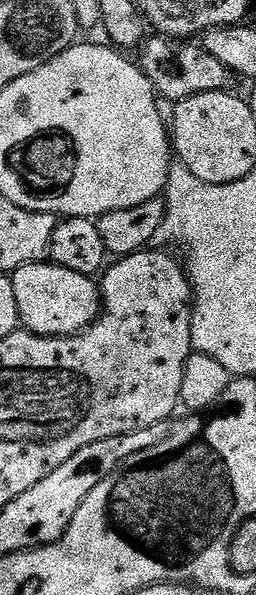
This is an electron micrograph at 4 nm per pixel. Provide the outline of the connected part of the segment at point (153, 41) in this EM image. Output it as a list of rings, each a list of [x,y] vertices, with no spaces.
[[[153,34],[141,45],[139,55],[139,67],[153,83],[153,91],[162,101],[176,102],[191,98],[195,94],[223,92],[234,87],[234,73],[227,66],[223,66],[219,58],[211,58],[211,54],[207,54],[207,50],[200,43]]]

